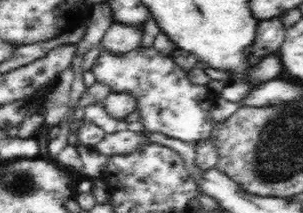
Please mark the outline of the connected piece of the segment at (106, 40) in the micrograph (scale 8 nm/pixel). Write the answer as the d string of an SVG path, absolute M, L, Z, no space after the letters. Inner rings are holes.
M115 21L106 30L99 46L114 55L125 55L141 46L143 28Z

